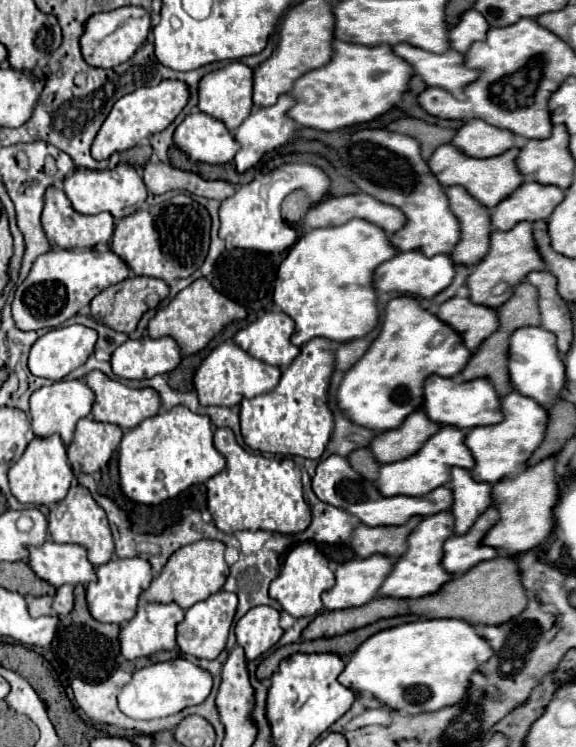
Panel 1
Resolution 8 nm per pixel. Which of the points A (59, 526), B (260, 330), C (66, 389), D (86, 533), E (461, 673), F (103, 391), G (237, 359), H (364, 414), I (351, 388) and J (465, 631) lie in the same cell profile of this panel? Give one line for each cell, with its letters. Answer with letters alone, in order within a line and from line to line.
A D
B
C
E J
F
G
H I

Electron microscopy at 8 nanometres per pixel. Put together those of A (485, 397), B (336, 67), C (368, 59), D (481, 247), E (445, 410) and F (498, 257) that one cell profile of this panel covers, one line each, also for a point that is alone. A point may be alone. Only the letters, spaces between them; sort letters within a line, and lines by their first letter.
A E
B C
D
F

